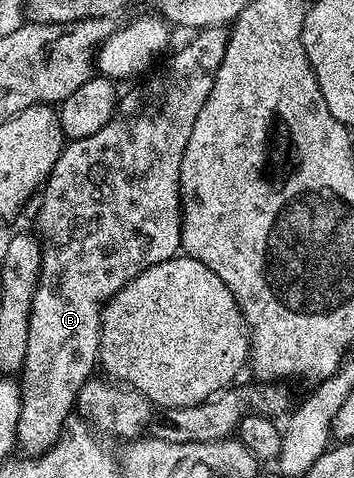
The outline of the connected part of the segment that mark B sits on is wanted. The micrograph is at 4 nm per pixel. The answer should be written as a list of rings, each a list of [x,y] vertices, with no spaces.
[[[224,25],[198,29],[182,49],[170,52],[164,58],[165,69],[161,69],[146,85],[133,89],[130,93],[123,92],[116,102],[113,117],[93,135],[77,140],[70,140],[65,150],[59,155],[49,178],[45,180],[43,192],[40,194],[41,206],[37,209],[37,229],[41,242],[41,270],[37,280],[35,299],[29,316],[29,334],[27,335],[27,355],[25,364],[19,374],[21,386],[21,406],[17,423],[17,445],[22,454],[36,455],[45,453],[56,441],[61,440],[65,431],[65,421],[74,412],[77,404],[77,390],[83,383],[94,376],[93,368],[99,365],[101,352],[101,312],[105,305],[121,290],[135,275],[139,275],[147,267],[155,267],[155,263],[163,263],[167,259],[178,256],[181,249],[181,188],[179,187],[179,167],[183,163],[183,151],[187,151],[187,139],[191,139],[191,127],[195,127],[195,119],[199,119],[199,111],[203,111],[203,103],[207,103],[207,95],[211,95],[211,87],[215,83],[215,75],[219,71],[219,63],[223,63],[223,55],[227,51],[229,29]]]

